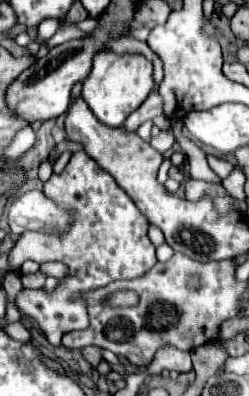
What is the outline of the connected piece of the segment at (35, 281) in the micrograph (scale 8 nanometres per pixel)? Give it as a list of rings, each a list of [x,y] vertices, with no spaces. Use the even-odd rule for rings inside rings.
[[[37,272],[37,274],[27,274],[27,276],[22,276],[21,281],[25,288],[39,289],[44,286],[45,278],[47,278],[47,276],[45,276],[43,272]]]

